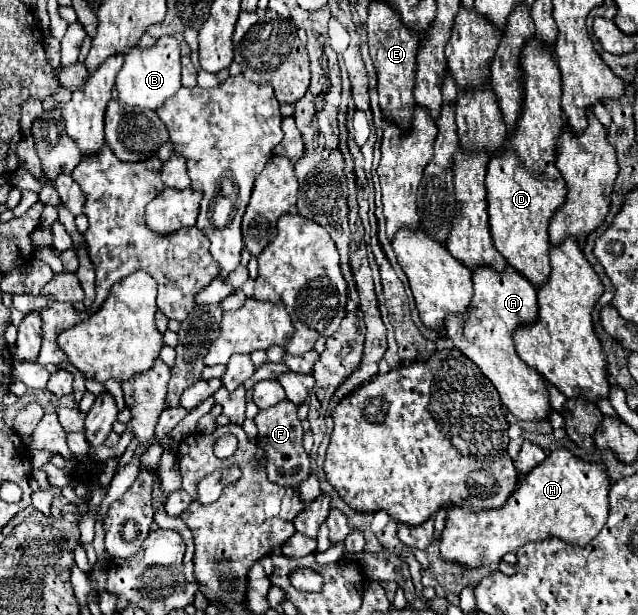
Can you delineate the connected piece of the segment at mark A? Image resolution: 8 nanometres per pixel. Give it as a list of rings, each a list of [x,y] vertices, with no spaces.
[[[507,267],[505,273],[495,273],[493,269],[477,269],[473,273],[473,289],[475,297],[471,301],[471,309],[463,313],[463,317],[447,319],[447,339],[465,357],[479,367],[481,373],[493,383],[493,387],[501,395],[501,403],[521,421],[545,421],[549,419],[549,391],[545,387],[543,377],[525,365],[513,345],[513,331],[521,325],[529,325],[537,319],[537,291],[535,287],[515,269]]]

